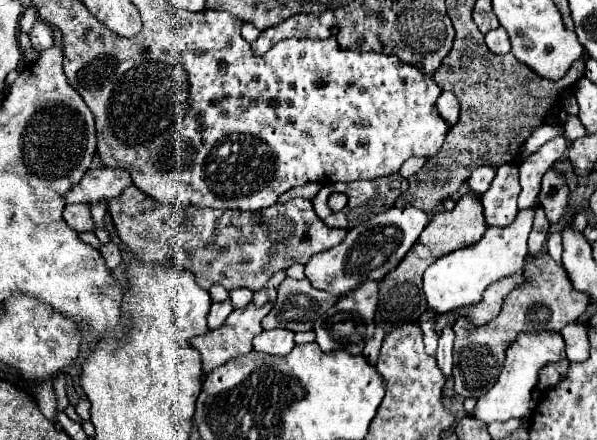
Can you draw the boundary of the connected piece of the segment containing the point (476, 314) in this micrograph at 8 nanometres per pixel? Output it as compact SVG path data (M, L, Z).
M517 272L515 276L503 278L497 284L491 284L491 288L487 288L487 292L485 292L485 296L483 296L483 300L479 304L465 306L465 308L459 308L455 312L439 314L439 318L437 318L437 332L441 332L441 328L447 322L453 322L453 320L457 320L461 316L467 316L473 324L489 322L491 318L495 318L499 314L501 304L503 304L503 296L507 296L511 292L511 288L515 288L521 282L523 282L523 272Z

